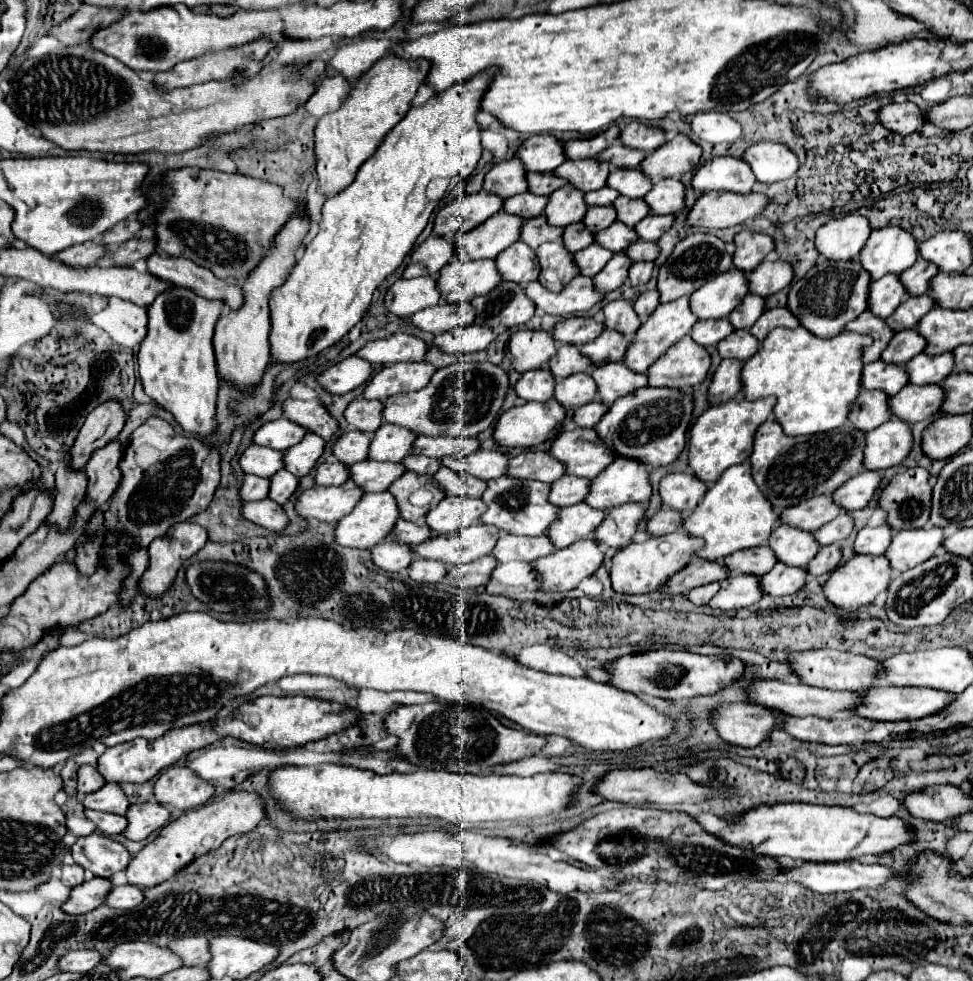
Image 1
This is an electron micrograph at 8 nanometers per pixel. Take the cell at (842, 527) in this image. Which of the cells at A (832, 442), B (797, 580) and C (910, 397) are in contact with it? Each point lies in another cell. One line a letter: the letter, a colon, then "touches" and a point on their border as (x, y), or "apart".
A: apart
B: apart
C: apart

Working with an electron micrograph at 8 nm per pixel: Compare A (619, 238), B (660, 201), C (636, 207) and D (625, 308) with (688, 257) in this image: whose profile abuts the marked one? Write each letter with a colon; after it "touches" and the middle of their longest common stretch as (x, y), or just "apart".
A: apart
B: apart
C: apart
D: apart

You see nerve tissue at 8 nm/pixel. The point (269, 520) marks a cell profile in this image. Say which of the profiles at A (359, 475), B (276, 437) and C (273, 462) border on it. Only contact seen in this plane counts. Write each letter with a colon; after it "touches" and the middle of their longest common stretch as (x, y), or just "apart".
A: apart
B: apart
C: apart

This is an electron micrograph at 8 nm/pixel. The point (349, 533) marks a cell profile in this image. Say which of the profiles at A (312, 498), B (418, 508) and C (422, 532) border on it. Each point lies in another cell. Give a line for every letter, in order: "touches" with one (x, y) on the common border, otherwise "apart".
A: touches (352, 507)
B: touches (395, 503)
C: touches (392, 527)

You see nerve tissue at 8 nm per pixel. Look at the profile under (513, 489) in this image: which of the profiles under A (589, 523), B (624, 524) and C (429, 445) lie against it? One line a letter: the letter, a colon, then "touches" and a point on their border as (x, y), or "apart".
A: touches (552, 521)
B: apart
C: apart

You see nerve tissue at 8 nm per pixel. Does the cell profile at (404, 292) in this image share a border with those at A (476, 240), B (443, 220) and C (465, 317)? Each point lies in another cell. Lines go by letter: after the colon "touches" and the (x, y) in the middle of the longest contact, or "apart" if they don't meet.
A: apart
B: apart
C: touches (422, 309)

